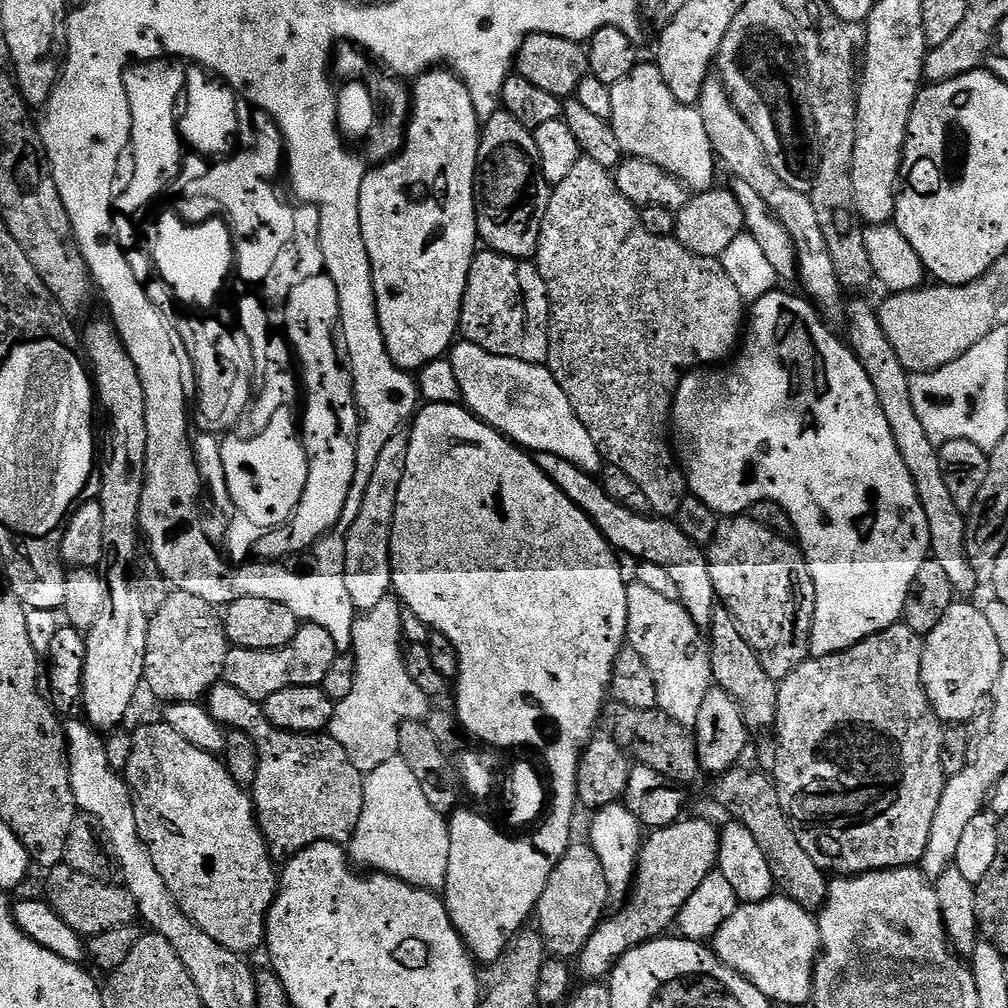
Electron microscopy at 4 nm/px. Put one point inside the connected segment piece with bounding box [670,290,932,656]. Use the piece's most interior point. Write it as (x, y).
(794, 420)

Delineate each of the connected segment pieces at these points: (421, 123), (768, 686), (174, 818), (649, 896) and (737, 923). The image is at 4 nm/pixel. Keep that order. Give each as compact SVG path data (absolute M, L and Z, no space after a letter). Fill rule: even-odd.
M429 70L415 77L410 88L412 110L408 118L408 131L404 133L404 147L392 157L385 160L373 170L365 171L360 195L360 225L362 226L362 242L366 242L366 254L372 267L374 282L374 298L376 313L382 326L382 338L386 342L386 350L398 367L405 370L419 370L430 362L441 359L451 349L458 336L460 311L468 285L468 275L472 260L478 251L476 235L476 159L480 149L480 133L482 121L474 110L474 102L470 98L470 90L464 81L451 70Z
M717 607L710 629L710 662L712 663L712 679L715 687L726 690L738 702L742 710L742 718L746 722L749 733L764 732L773 727L778 714L778 684L762 670L762 662L758 662L758 654L746 642L740 633L738 622L728 613L728 609Z
M144 724L132 736L128 765L122 768L122 775L132 792L142 842L150 850L158 874L170 886L170 894L174 894L180 909L226 950L249 954L259 944L261 947L266 940L268 912L276 901L278 868L260 833L251 795L230 778L223 759L190 746L169 724Z
M681 818L670 826L647 833L640 845L634 887L626 900L628 909L617 916L609 915L601 920L578 957L585 981L603 981L631 948L663 937L667 933L664 931L679 921L680 912L686 906L690 894L694 894L694 890L698 890L698 886L702 886L702 882L706 882L706 878L717 871L720 828L708 820L688 819Z
M773 894L770 899L763 900L757 904L740 904L736 909L736 913L716 931L714 937L714 951L716 957L718 957L726 966L730 966L736 972L742 973L751 984L758 986L758 990L762 990L764 996L768 997L769 1000L775 1002L777 1005L804 1003L807 1005L809 1003L810 993L812 991L812 973L816 971L816 958L820 954L820 949L820 925L817 917L813 915L809 909L804 908L798 902L789 900L788 897L783 894Z

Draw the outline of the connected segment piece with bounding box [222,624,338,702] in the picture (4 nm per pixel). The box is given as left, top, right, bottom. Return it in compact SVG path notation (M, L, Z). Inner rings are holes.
M304 624L288 645L278 650L255 652L249 648L229 647L222 680L246 694L246 698L262 702L270 698L270 694L278 694L278 690L294 686L323 685L326 673L330 671L337 655L334 638L330 638L330 630L317 624Z

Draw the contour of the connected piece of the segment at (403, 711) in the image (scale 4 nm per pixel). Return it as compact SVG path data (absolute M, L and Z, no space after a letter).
M391 595L382 598L374 610L357 615L356 625L352 631L352 657L356 660L354 674L354 690L350 690L347 698L342 698L332 709L330 734L350 754L350 762L361 772L367 774L378 770L382 762L390 762L390 758L398 755L398 730L408 720L423 721L430 711L430 698L418 690L418 682L410 678L410 670L404 665L406 639L404 640L404 616L399 599Z

